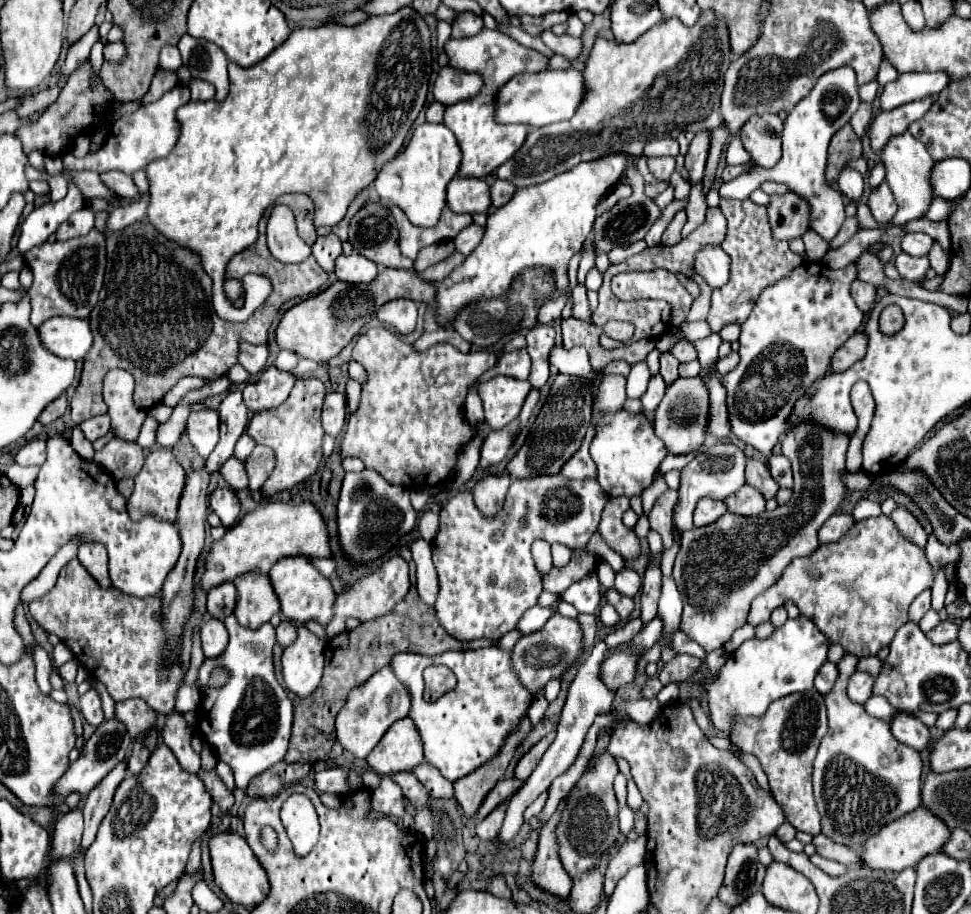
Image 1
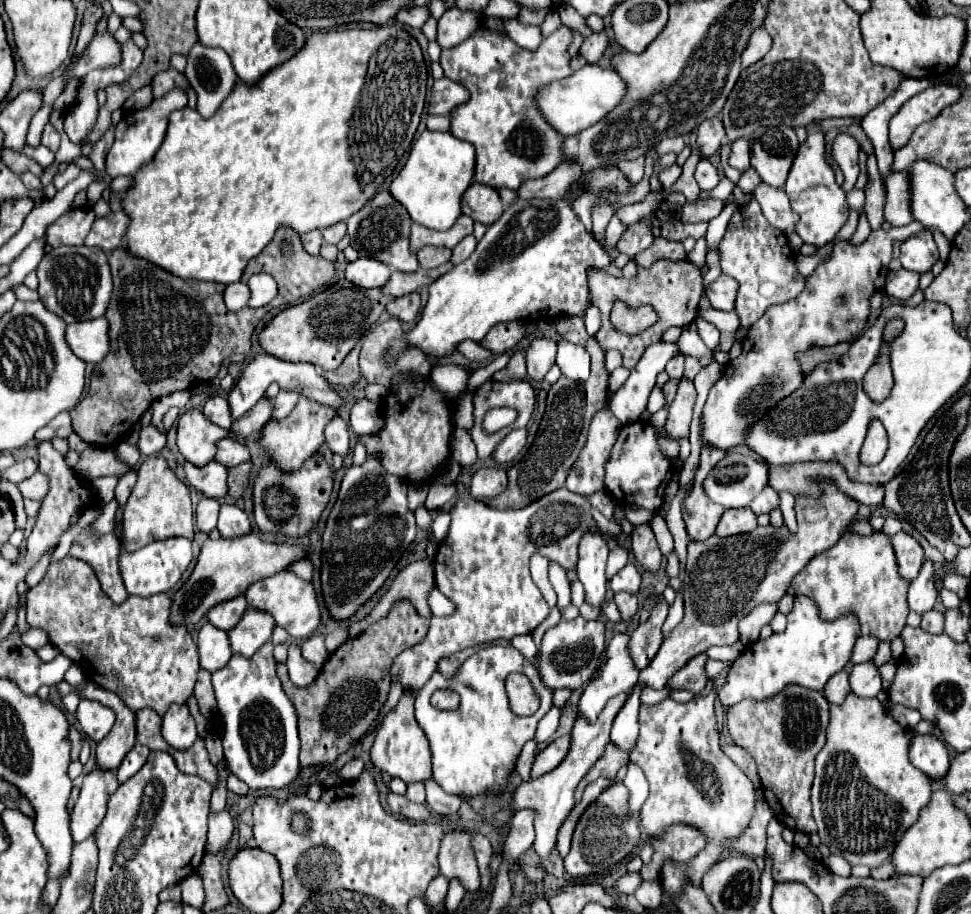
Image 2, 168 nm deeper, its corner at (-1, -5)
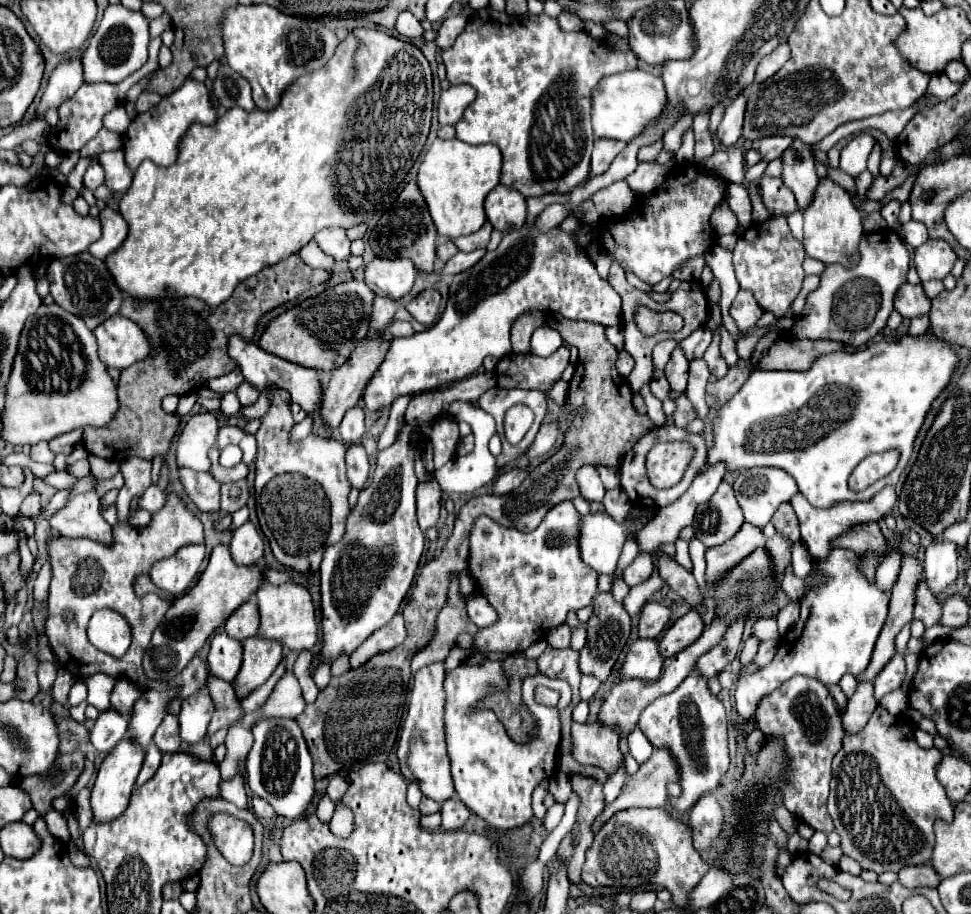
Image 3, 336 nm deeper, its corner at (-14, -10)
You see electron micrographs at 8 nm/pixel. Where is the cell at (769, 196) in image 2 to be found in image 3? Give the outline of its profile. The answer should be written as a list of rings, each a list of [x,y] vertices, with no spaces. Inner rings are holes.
[[[762,177],[760,187],[762,187],[762,201],[770,215],[780,217],[780,215],[790,215],[800,209],[796,205],[792,191],[784,187],[784,183],[778,177]]]

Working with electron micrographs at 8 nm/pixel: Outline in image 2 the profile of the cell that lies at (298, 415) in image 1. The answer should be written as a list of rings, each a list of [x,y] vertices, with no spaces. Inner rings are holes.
[[[299,396],[297,406],[293,408],[293,412],[287,418],[271,420],[263,428],[261,444],[267,450],[269,460],[279,464],[283,470],[299,468],[303,464],[303,460],[307,460],[307,456],[313,456],[319,450],[319,446],[325,442],[323,430],[333,420],[333,416],[335,416],[335,412],[331,412],[331,408],[315,404],[311,400],[303,400],[303,396]]]

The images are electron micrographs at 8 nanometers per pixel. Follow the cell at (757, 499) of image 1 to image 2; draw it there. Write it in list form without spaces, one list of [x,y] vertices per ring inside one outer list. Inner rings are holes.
[[[749,508],[725,510],[715,534],[719,538],[727,538],[727,536],[735,536],[735,534],[753,532],[755,528],[757,528],[757,516]]]

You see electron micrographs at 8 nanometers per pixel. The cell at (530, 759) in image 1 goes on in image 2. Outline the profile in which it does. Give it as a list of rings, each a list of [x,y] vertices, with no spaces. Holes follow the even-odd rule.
[[[567,734],[567,736],[555,738],[547,748],[543,748],[535,758],[535,764],[531,768],[531,778],[539,778],[539,776],[551,772],[553,768],[557,768],[561,764],[561,760],[567,756],[569,746],[571,746],[571,736]]]

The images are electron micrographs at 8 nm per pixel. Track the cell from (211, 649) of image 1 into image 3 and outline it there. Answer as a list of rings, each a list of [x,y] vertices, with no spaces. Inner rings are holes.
[[[216,633],[210,641],[208,667],[210,673],[224,681],[234,681],[242,663],[242,645],[238,639],[232,639],[228,633]]]

